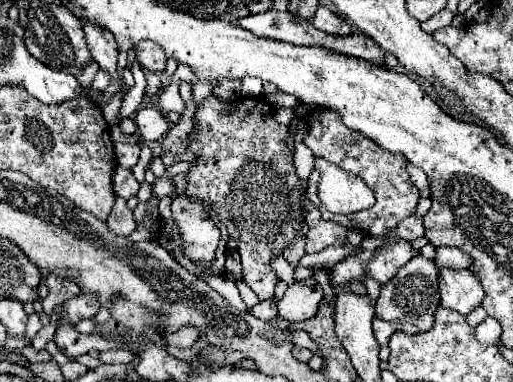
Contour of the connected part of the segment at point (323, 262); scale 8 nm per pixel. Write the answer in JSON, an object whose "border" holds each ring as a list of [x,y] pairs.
{"border":[[[342,245],[342,247],[328,249],[326,253],[304,255],[298,263],[304,265],[304,267],[312,267],[312,269],[332,269],[332,267],[334,267],[338,261],[342,261],[350,251],[352,251],[350,245]]]}

